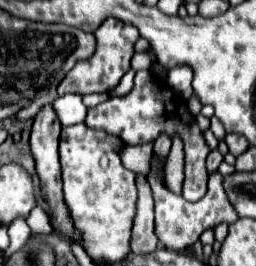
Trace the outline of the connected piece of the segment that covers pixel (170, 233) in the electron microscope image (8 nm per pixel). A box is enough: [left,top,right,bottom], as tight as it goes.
[149,170,237,250]

